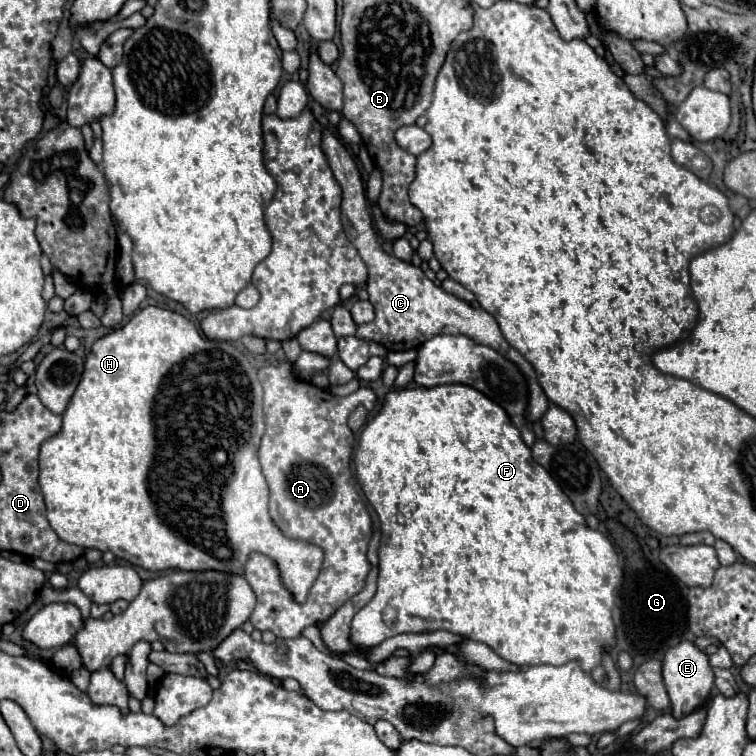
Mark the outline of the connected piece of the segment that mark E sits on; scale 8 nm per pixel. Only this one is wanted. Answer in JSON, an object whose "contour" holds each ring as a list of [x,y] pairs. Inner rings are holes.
{"contour":[[[682,640],[676,646],[666,650],[664,660],[662,660],[662,676],[664,676],[664,684],[672,702],[672,714],[676,718],[682,718],[690,714],[692,710],[696,710],[698,706],[706,704],[714,688],[714,672],[708,662],[708,656],[690,640]]]}

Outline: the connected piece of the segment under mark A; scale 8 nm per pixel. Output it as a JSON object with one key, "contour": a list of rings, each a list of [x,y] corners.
{"contour":[[[282,362],[278,366],[264,366],[260,368],[258,378],[264,388],[264,422],[266,422],[266,434],[262,436],[258,456],[260,456],[262,472],[270,486],[270,516],[286,536],[318,544],[324,550],[324,562],[314,586],[310,588],[308,600],[304,604],[296,604],[292,596],[288,594],[288,590],[280,584],[276,564],[262,554],[250,554],[244,576],[258,598],[258,604],[250,616],[250,622],[260,632],[270,630],[278,638],[298,638],[304,628],[328,620],[346,600],[358,594],[364,588],[366,576],[370,572],[370,564],[366,560],[366,548],[372,536],[372,520],[366,510],[366,504],[362,502],[356,490],[356,482],[350,470],[354,434],[348,428],[348,414],[358,404],[366,408],[374,408],[376,394],[370,388],[360,388],[350,396],[338,398],[330,394],[328,390],[316,388],[314,384],[308,384],[296,378],[290,362]]]}

